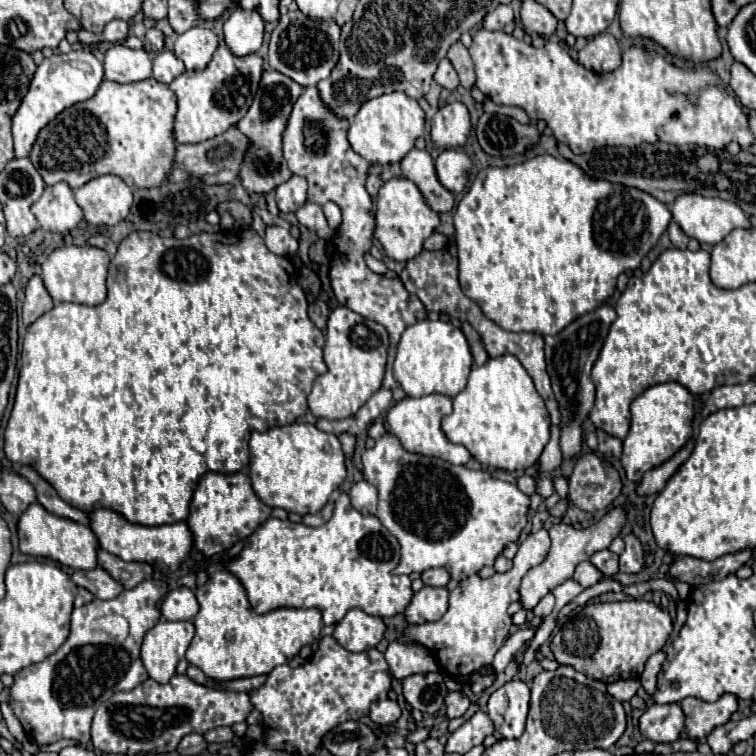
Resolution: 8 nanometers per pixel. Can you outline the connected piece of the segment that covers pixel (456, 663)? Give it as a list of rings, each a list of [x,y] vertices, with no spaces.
[[[540,529],[536,533],[530,533],[518,547],[512,569],[506,573],[494,573],[488,579],[482,579],[478,575],[468,577],[466,581],[458,583],[454,593],[450,593],[448,611],[440,621],[424,623],[416,627],[408,627],[404,631],[402,641],[404,643],[422,643],[426,649],[432,651],[432,655],[438,659],[440,667],[448,672],[448,675],[456,677],[462,685],[470,685],[472,693],[482,693],[484,689],[492,687],[496,681],[494,673],[482,673],[482,669],[492,667],[492,659],[496,651],[502,647],[510,633],[512,619],[508,615],[508,605],[512,601],[518,601],[518,587],[520,579],[526,575],[528,569],[540,565],[550,549],[550,537],[546,529]]]

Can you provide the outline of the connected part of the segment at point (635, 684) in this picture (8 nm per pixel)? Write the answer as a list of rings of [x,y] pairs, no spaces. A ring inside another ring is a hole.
[[[628,679],[628,681],[616,681],[616,683],[610,683],[608,685],[608,693],[618,699],[618,701],[630,701],[636,691],[640,687],[640,681],[638,679]]]

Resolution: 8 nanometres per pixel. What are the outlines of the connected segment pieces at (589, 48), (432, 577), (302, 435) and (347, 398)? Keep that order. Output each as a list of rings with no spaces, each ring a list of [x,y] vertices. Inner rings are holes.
[[[610,33],[592,37],[578,53],[578,61],[594,73],[610,73],[620,65],[620,47]]]
[[[428,569],[422,573],[422,581],[428,587],[446,587],[446,583],[450,581],[450,575],[444,569]]]
[[[292,423],[250,437],[250,479],[256,495],[270,507],[282,507],[288,513],[318,513],[332,491],[346,477],[344,453],[336,435],[316,429],[312,423]]]
[[[336,307],[328,315],[326,343],[324,343],[324,361],[328,373],[320,375],[308,395],[308,407],[314,417],[324,417],[328,421],[346,419],[354,415],[380,387],[386,367],[386,349],[388,333],[378,323],[356,315],[348,307]]]

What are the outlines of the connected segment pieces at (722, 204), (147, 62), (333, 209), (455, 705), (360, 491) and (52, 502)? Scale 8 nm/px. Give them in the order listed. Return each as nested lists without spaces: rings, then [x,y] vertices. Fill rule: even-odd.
[[[694,193],[680,195],[674,201],[674,205],[670,205],[670,211],[672,211],[674,221],[682,227],[682,231],[688,237],[694,237],[700,243],[708,243],[708,245],[720,243],[732,229],[738,229],[738,227],[750,229],[752,227],[748,215],[736,203],[724,201],[724,199],[710,199],[710,197],[702,197],[702,195],[694,195]]]
[[[122,41],[104,55],[106,79],[118,83],[134,83],[152,77],[152,55],[144,49],[128,49]]]
[[[328,201],[328,203],[324,203],[322,205],[322,211],[324,211],[324,215],[326,215],[326,219],[328,219],[328,225],[330,227],[340,227],[340,207],[336,205],[336,203],[332,203],[332,201]]]
[[[448,691],[444,705],[446,705],[446,717],[448,719],[462,717],[470,707],[470,699],[462,691]]]
[[[358,481],[350,489],[350,501],[352,507],[358,509],[362,515],[376,515],[376,503],[378,503],[378,491],[368,481]]]
[[[22,467],[22,469],[20,469],[20,475],[24,475],[24,477],[34,485],[34,489],[36,489],[36,499],[38,499],[38,503],[40,503],[46,511],[50,511],[52,515],[58,515],[58,517],[72,519],[72,521],[82,523],[82,525],[90,525],[90,517],[88,517],[84,511],[74,509],[74,507],[70,507],[68,503],[64,503],[64,501],[60,499],[60,495],[54,491],[54,487],[52,487],[46,479],[42,479],[32,467]]]

